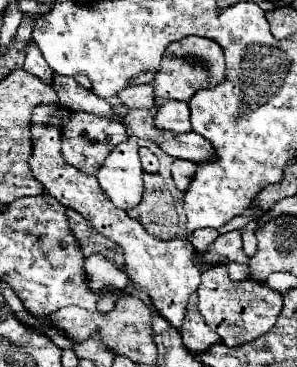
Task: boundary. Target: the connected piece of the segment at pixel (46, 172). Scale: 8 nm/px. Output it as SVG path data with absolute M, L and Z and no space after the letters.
M32 124L30 132L32 132L32 154L28 160L30 160L30 168L34 170L34 178L42 184L44 192L54 196L62 206L80 212L86 220L90 220L94 224L94 228L98 232L102 232L102 236L108 236L110 240L114 240L116 244L120 244L124 248L124 256L126 256L124 270L128 276L128 286L122 290L116 288L114 292L104 294L96 302L96 310L100 314L106 314L114 308L116 300L130 296L130 290L140 290L140 292L148 294L156 312L166 322L170 322L176 330L180 330L184 314L186 314L188 298L200 286L200 272L198 272L198 268L194 268L194 246L190 244L190 240L174 238L170 242L164 242L164 240L158 240L152 234L148 234L138 220L130 218L124 210L110 204L110 200L108 200L106 192L102 192L96 176L76 170L62 158L60 130L46 128L44 124Z

